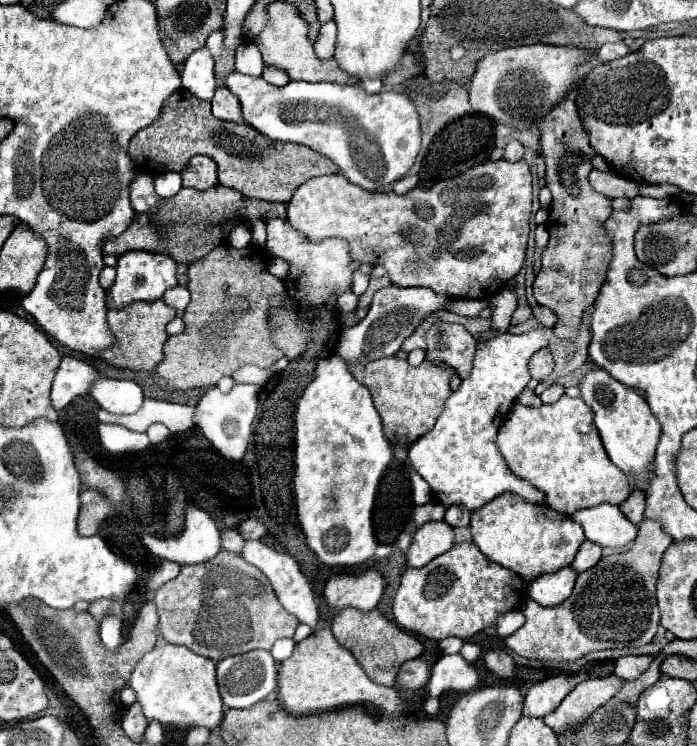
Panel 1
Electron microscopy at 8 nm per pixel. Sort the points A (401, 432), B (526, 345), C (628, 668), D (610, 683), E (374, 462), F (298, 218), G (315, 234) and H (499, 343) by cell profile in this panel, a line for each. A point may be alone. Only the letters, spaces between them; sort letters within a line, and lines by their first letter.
A
B H
C
D
E
F G

